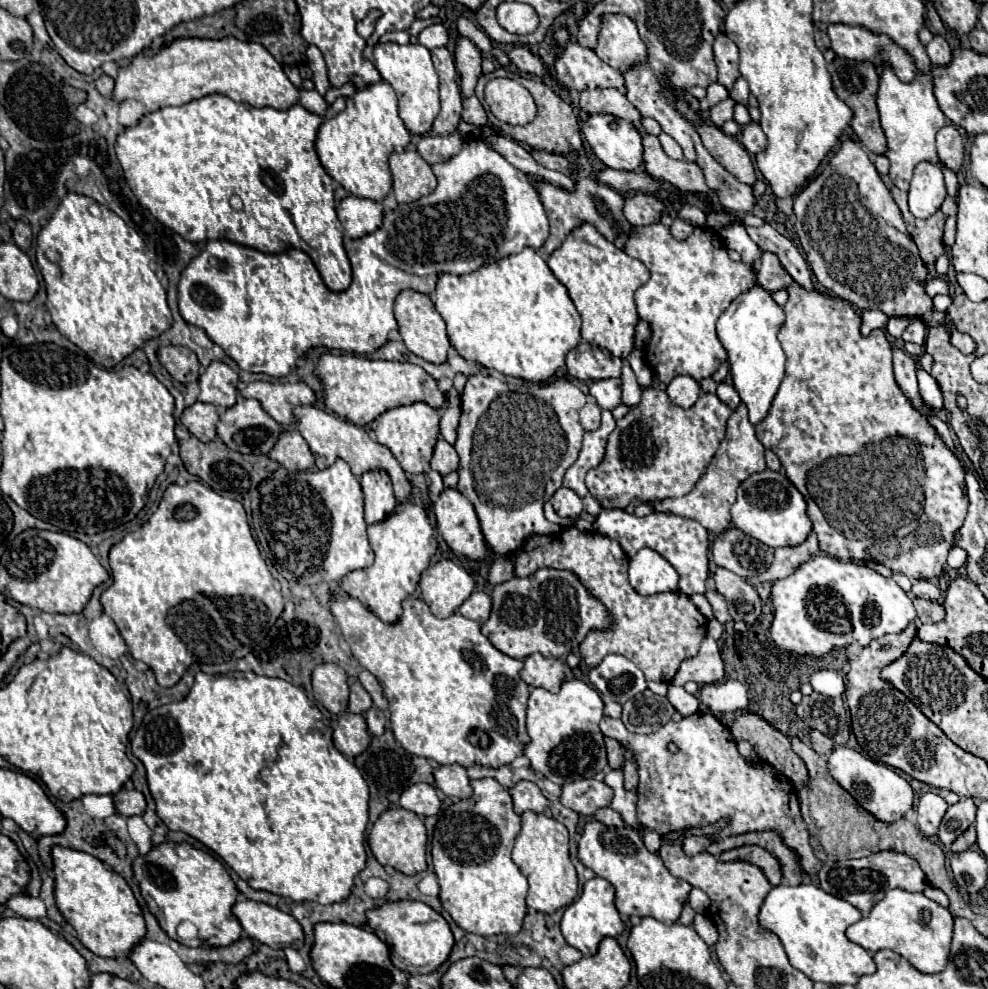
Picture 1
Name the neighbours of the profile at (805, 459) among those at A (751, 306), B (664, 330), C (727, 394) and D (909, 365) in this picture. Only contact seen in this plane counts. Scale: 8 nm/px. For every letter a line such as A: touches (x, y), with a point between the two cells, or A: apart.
A: touches (784, 366)
B: apart
C: apart
D: touches (901, 388)

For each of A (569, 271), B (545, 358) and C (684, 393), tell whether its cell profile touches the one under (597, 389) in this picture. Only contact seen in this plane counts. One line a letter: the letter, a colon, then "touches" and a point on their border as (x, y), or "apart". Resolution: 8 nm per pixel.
A: apart
B: apart
C: apart

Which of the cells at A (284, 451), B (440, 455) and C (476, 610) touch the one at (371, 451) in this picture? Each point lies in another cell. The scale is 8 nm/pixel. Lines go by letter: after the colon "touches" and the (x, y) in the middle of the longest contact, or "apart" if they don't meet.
A: touches (308, 446)
B: apart
C: apart

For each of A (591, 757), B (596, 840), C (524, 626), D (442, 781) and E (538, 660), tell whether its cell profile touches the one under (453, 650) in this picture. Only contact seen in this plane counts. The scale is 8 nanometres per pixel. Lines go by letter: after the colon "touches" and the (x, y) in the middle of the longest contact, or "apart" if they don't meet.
A: touches (525, 721)
B: apart
C: touches (496, 647)
D: touches (452, 763)
E: touches (521, 677)

